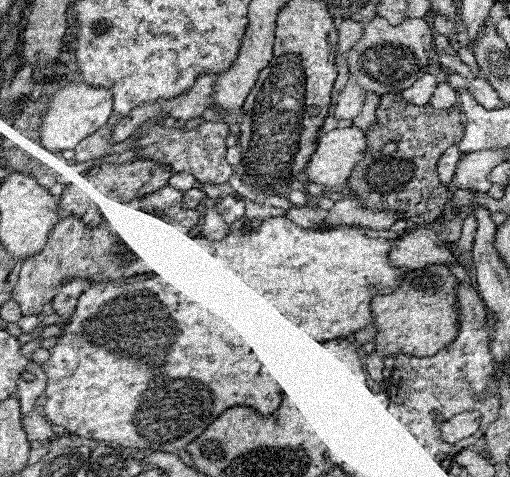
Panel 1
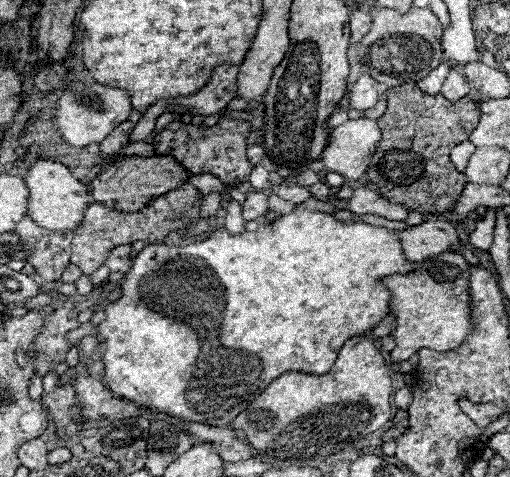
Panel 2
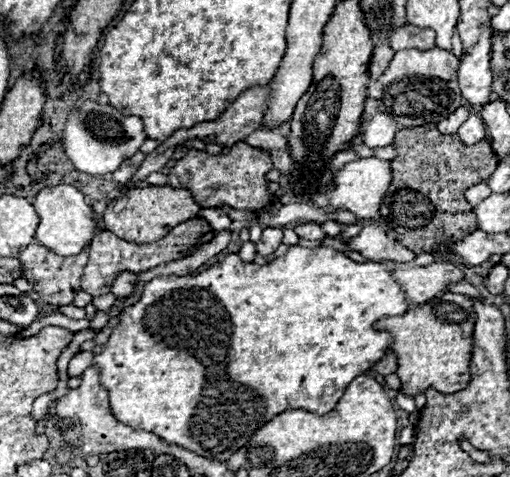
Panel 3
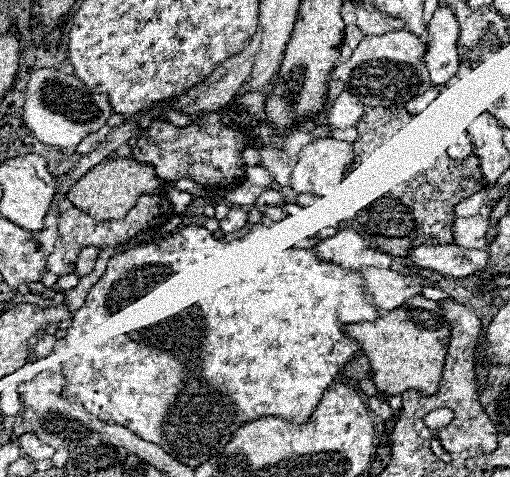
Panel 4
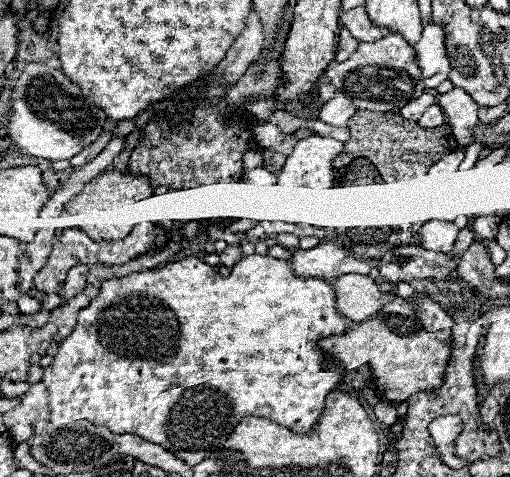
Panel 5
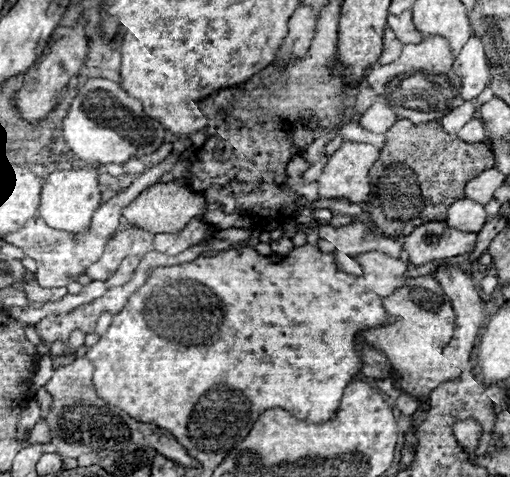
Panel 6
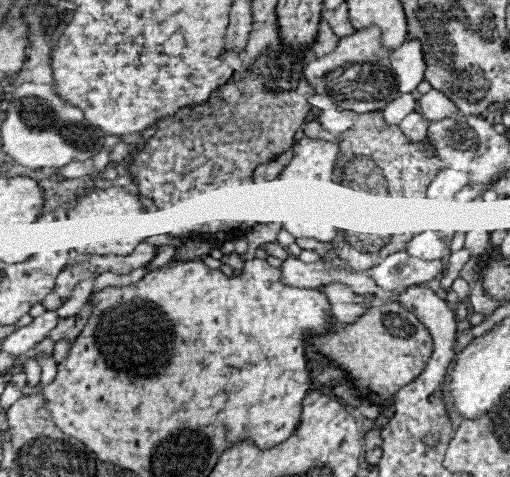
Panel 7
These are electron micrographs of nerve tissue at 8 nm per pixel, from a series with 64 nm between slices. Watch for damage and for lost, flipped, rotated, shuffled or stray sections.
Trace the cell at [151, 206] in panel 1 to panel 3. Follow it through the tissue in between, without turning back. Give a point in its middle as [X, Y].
[109, 256]

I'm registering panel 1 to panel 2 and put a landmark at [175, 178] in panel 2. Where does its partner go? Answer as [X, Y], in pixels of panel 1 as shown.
[149, 183]

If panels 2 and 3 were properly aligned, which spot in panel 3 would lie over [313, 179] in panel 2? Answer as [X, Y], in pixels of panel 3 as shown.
[328, 216]

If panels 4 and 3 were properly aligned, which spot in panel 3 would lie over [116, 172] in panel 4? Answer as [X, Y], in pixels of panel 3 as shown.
[150, 199]

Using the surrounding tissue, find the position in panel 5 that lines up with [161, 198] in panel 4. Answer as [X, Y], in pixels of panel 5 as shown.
[160, 227]

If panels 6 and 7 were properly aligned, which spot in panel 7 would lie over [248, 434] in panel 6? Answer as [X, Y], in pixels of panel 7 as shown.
[214, 471]

